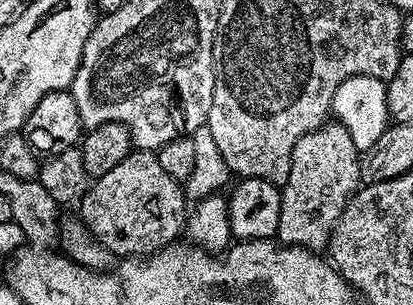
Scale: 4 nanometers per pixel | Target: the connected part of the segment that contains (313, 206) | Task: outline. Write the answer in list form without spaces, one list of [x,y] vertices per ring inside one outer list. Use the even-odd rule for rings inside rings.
[[[323,123],[311,133],[297,139],[297,147],[293,147],[293,159],[289,167],[289,179],[281,186],[281,223],[277,234],[284,245],[300,245],[303,249],[319,251],[331,240],[335,224],[341,219],[348,201],[360,188],[359,159],[361,151],[353,143],[353,135],[347,128],[338,123]]]

